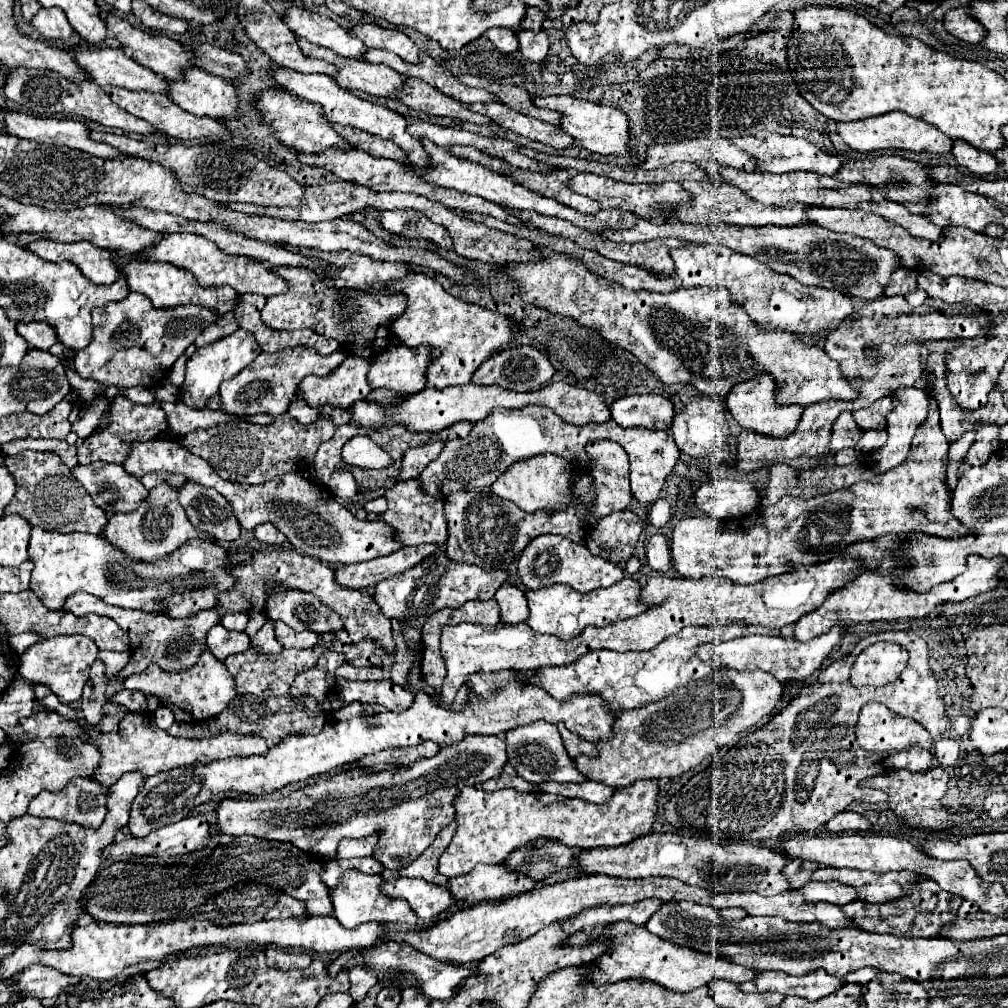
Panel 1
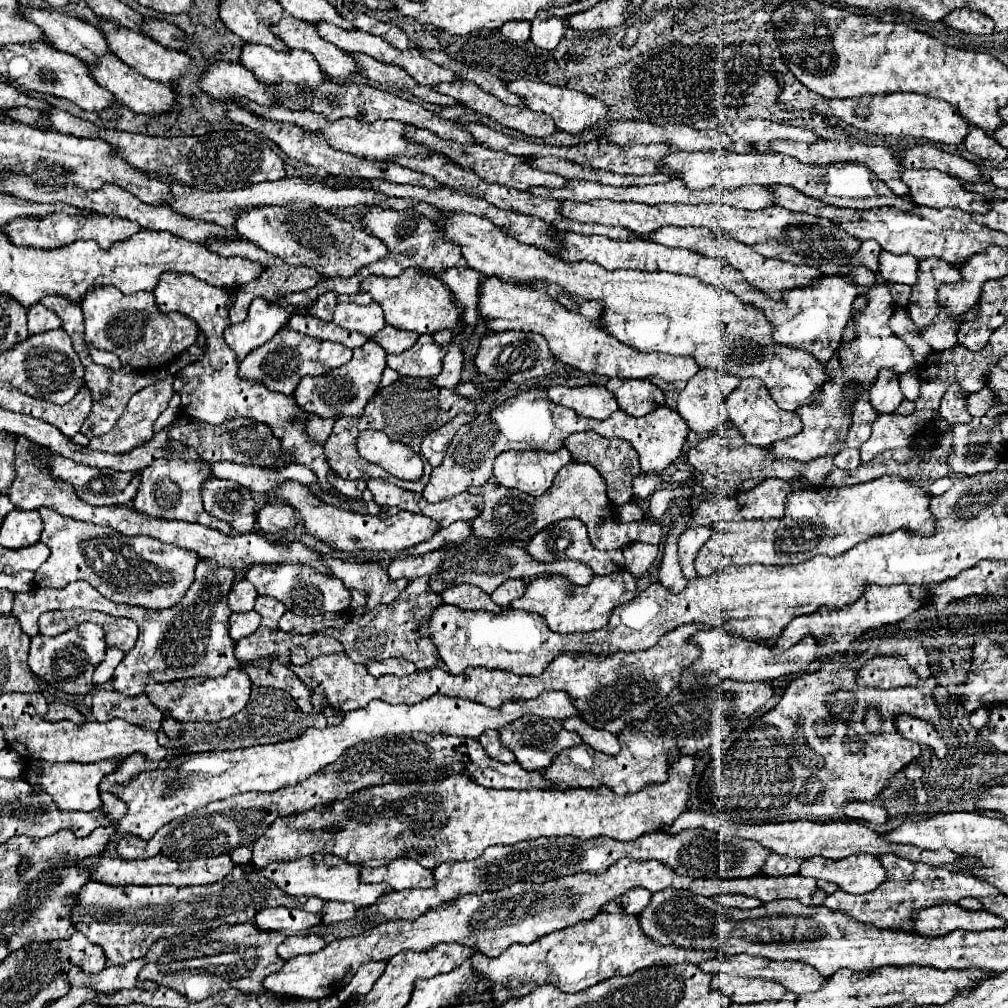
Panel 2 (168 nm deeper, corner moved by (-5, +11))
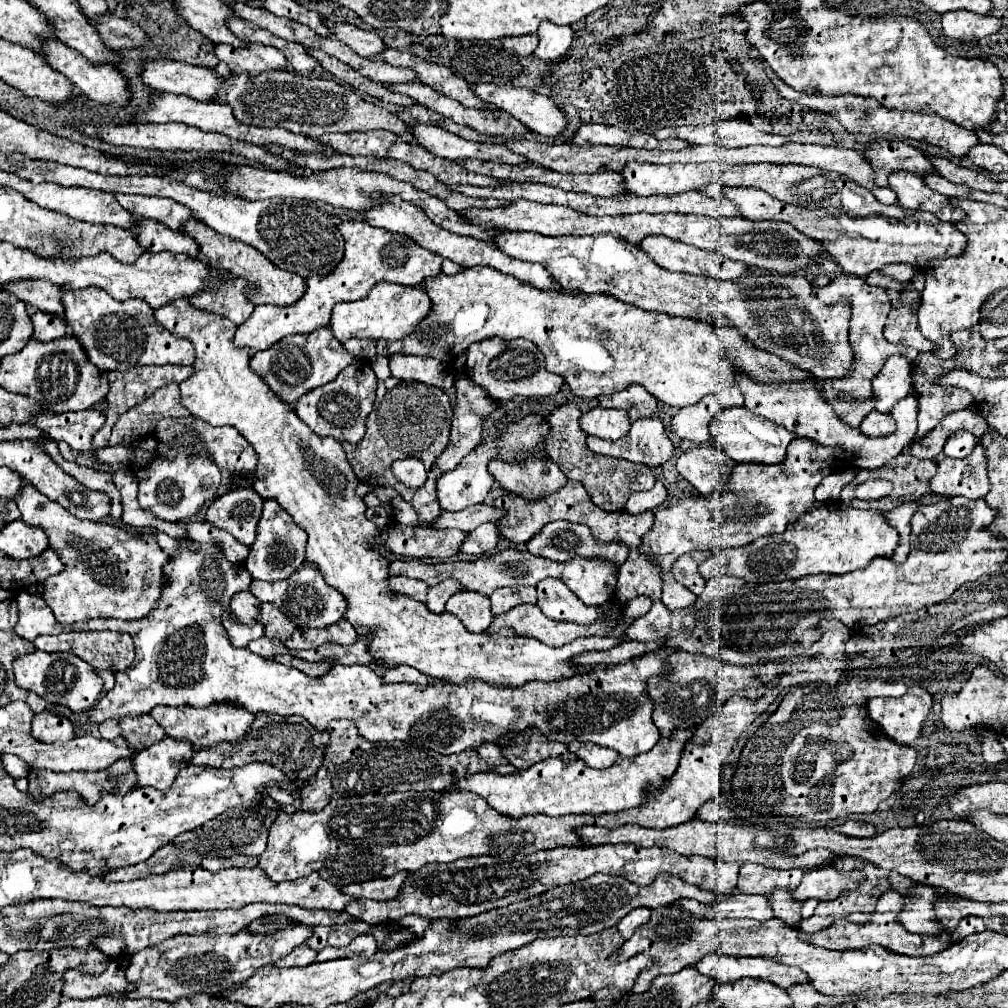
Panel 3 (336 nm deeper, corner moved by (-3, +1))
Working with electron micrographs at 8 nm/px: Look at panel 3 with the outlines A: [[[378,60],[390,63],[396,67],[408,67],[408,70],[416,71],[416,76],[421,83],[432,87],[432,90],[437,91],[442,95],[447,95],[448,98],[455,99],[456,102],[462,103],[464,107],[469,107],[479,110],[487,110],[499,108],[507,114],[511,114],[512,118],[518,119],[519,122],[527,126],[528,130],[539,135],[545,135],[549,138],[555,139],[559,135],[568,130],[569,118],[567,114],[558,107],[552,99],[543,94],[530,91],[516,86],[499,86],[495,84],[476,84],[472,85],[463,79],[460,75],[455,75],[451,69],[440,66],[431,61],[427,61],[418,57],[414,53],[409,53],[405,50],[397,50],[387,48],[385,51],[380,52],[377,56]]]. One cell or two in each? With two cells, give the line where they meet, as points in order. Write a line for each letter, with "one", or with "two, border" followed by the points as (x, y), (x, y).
A: two, border (472, 85), (471, 89), (483, 101), (488, 102), (492, 106)

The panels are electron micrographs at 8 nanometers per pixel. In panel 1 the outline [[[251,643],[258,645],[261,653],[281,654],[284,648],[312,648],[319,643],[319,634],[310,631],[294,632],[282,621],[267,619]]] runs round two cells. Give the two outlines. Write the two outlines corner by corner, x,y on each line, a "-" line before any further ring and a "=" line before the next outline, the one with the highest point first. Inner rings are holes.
269,619
258,630
256,637
251,639
251,643
258,645
264,654
281,654
284,651
284,646
275,637
274,621
=
274,621
274,633
276,640
284,648
312,648
314,644
319,643
319,634
316,632
294,632
282,621

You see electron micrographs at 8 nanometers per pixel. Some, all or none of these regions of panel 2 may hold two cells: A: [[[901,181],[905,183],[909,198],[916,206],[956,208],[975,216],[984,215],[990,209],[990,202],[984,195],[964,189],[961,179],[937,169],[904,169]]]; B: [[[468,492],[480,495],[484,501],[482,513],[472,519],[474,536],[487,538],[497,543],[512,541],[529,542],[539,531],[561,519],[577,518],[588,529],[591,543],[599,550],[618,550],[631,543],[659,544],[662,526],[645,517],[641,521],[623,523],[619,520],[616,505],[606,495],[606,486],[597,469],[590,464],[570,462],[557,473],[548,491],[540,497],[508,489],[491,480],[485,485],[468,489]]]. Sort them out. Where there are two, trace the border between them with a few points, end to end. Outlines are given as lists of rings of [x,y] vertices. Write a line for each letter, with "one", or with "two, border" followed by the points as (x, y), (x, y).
A: one
B: one

